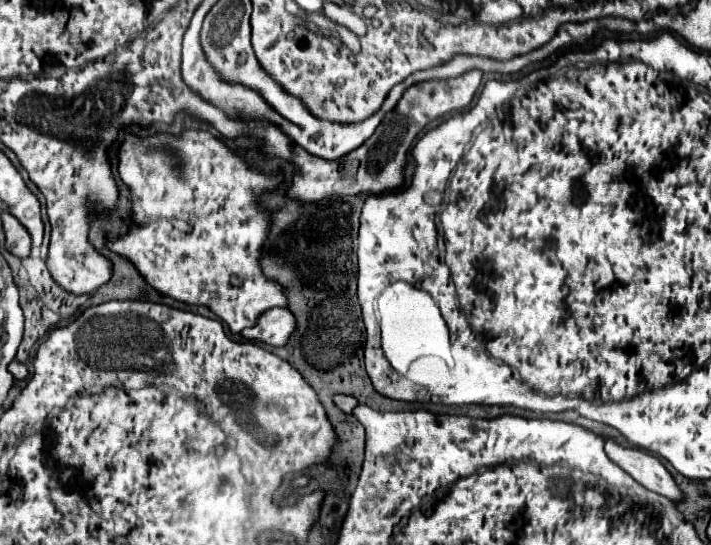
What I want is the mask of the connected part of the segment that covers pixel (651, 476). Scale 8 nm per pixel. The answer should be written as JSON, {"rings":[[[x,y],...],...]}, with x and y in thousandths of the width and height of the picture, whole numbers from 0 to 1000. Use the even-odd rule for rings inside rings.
{"rings":[[[851,802],[851,831],[862,850],[868,850],[873,861],[879,861],[893,883],[899,883],[913,901],[935,908],[947,919],[958,916],[958,901],[949,890],[947,875],[930,853],[930,846],[921,842],[918,835],[910,835],[902,824],[873,820],[857,802]]]}

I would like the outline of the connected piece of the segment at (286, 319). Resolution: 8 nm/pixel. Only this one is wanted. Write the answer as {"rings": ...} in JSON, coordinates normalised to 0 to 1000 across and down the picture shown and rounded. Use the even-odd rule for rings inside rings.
{"rings":[[[384,563],[367,574],[367,582],[356,600],[342,604],[339,618],[350,626],[370,626],[395,637],[404,629],[412,604],[415,604],[415,582],[401,563]]]}

